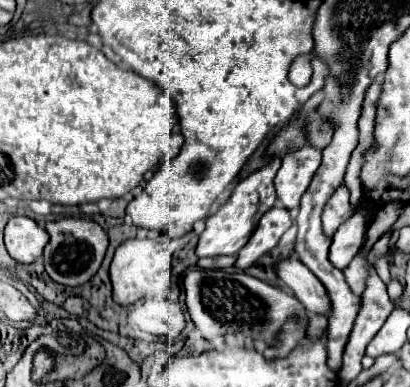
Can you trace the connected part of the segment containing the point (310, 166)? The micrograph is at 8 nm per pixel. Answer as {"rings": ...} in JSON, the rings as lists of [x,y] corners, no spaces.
{"rings":[[[305,146],[283,156],[283,164],[275,176],[277,200],[287,208],[299,208],[299,200],[311,184],[313,174],[321,164],[321,150]]]}

